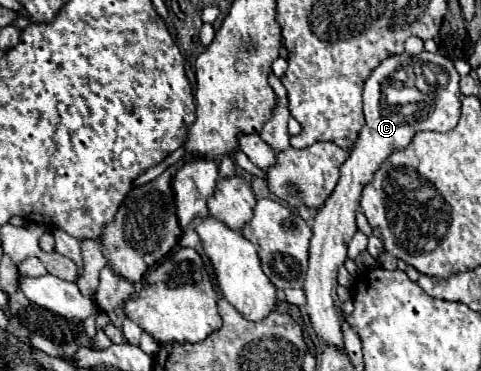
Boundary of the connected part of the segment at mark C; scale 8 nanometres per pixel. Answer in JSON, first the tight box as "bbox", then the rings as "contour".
{"bbox":[304,52,460,352],"contour":[[[428,52],[420,54],[420,60],[430,60],[430,64],[438,64],[448,74],[448,86],[442,86],[442,88],[438,86],[434,92],[436,106],[430,106],[426,112],[420,108],[414,108],[410,112],[410,108],[406,108],[406,106],[400,106],[400,108],[388,106],[384,92],[380,92],[380,88],[384,86],[384,82],[390,78],[392,72],[408,66],[412,60],[414,60],[414,56],[408,56],[408,54],[390,56],[366,80],[366,84],[364,84],[366,126],[360,130],[348,160],[340,166],[340,182],[336,184],[334,192],[326,198],[324,206],[320,206],[320,210],[316,210],[314,222],[312,222],[314,236],[310,240],[310,266],[308,266],[308,274],[306,274],[306,282],[304,282],[304,292],[308,298],[306,310],[308,310],[312,328],[318,334],[318,338],[324,344],[336,346],[340,352],[344,352],[344,336],[342,336],[342,308],[340,308],[340,300],[336,294],[336,286],[338,286],[336,274],[338,274],[338,268],[346,260],[348,242],[356,232],[356,218],[354,216],[360,206],[360,194],[362,194],[364,186],[368,182],[372,182],[376,170],[382,166],[382,162],[392,152],[408,146],[408,142],[412,140],[412,134],[416,134],[416,132],[450,132],[458,124],[458,118],[460,118],[460,90],[458,90],[460,78],[452,66],[452,60],[448,60],[440,54],[428,54]]]}

